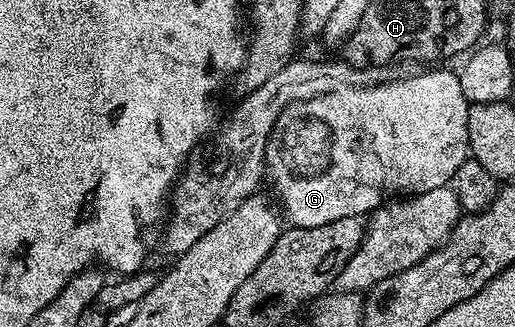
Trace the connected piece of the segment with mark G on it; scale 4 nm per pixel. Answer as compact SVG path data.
M427 68L424 74L416 78L396 77L390 82L383 82L374 86L343 87L328 94L317 94L310 98L301 98L290 102L277 116L277 124L267 137L265 148L265 178L275 189L274 197L277 199L278 209L284 219L288 218L291 226L301 228L317 228L317 224L329 224L333 220L341 220L341 216L364 216L370 215L379 209L388 200L399 195L410 196L412 194L424 194L433 188L441 188L448 185L454 179L455 173L461 168L463 162L468 161L469 147L467 137L469 136L469 103L465 92L461 92L461 77L451 70L435 70L439 68Z

